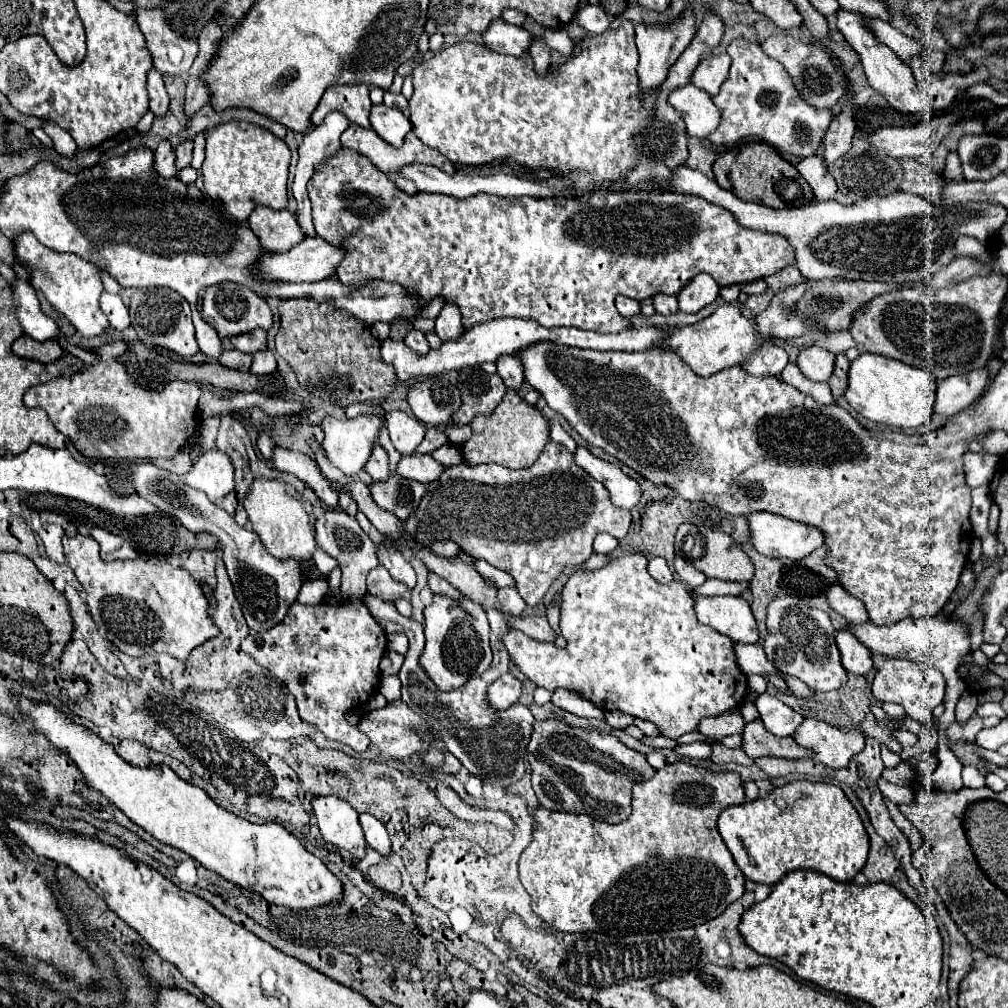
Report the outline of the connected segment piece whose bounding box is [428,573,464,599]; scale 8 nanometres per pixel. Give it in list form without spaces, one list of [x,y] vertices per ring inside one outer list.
[[[434,573],[428,575],[428,587],[430,587],[432,593],[436,593],[436,595],[448,595],[448,597],[452,597],[452,599],[462,599],[462,597],[464,597],[458,589],[454,589],[448,581],[444,581],[442,577],[436,577]]]

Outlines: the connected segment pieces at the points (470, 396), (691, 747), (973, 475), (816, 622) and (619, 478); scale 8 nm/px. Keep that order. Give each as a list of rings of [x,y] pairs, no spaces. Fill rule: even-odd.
[[[464,367],[458,373],[458,389],[462,393],[462,405],[452,415],[454,425],[468,425],[476,415],[488,415],[506,393],[506,387],[498,375],[486,375],[480,367]]]
[[[696,741],[696,743],[686,743],[686,745],[676,745],[674,751],[682,757],[690,757],[690,759],[708,759],[712,755],[710,745]]]
[[[968,451],[964,455],[964,465],[966,465],[966,481],[970,487],[980,487],[980,485],[988,485],[992,481],[992,475],[996,471],[996,463],[998,457],[996,455],[980,455],[980,453],[972,453]]]
[[[796,595],[774,597],[768,603],[766,611],[768,635],[764,639],[764,651],[782,673],[798,677],[814,691],[832,691],[846,683],[846,671],[840,663],[840,651],[834,641],[836,631],[826,611],[810,607]]]
[[[576,447],[574,461],[592,479],[600,481],[610,491],[610,497],[618,507],[632,509],[638,503],[640,485],[632,477],[622,473],[622,469],[618,465],[612,465],[608,461],[602,461],[602,459],[594,457],[586,447]]]

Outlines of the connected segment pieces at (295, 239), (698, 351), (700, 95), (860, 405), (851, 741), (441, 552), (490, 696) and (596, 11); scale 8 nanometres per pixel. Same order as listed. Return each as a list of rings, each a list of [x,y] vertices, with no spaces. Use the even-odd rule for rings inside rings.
[[[260,205],[252,211],[248,223],[254,235],[258,237],[260,245],[276,253],[286,253],[304,239],[296,217],[286,209],[274,211],[270,207]]]
[[[726,303],[726,305],[720,305],[710,317],[706,317],[694,325],[676,327],[658,347],[674,351],[700,377],[710,377],[726,367],[734,367],[734,365],[742,363],[764,341],[766,339],[762,339],[754,329],[754,319],[746,319],[736,305]]]
[[[692,83],[674,89],[668,95],[668,103],[672,103],[672,107],[682,115],[690,137],[706,139],[706,135],[710,135],[720,123],[720,113],[712,103],[712,97],[702,89],[696,89]]]
[[[862,353],[850,363],[846,399],[856,413],[864,415],[870,421],[876,421],[888,427],[910,429],[910,427],[920,427],[928,423],[930,415],[934,413],[936,389],[938,389],[938,381],[926,369],[910,367],[890,357]]]
[[[804,719],[792,739],[800,747],[812,749],[814,761],[832,769],[846,767],[850,759],[864,749],[864,735],[860,729],[834,729],[818,719]]]
[[[436,541],[436,543],[432,543],[430,551],[438,557],[458,557],[458,553],[460,553],[460,549],[454,541]]]
[[[506,673],[498,681],[488,685],[486,701],[488,701],[488,705],[492,705],[492,709],[504,711],[504,709],[508,709],[510,705],[514,705],[518,701],[520,693],[522,693],[520,681],[514,679],[510,673]]]
[[[588,5],[588,7],[584,7],[582,11],[578,11],[576,19],[578,19],[578,23],[580,23],[586,31],[590,31],[592,35],[602,35],[602,33],[610,27],[610,21],[612,21],[612,19],[604,13],[604,9],[602,9],[600,5]]]

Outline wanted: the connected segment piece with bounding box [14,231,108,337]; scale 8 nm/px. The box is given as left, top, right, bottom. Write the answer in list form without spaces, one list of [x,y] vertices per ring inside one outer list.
[[[24,231],[20,237],[16,237],[14,249],[16,249],[16,257],[32,267],[32,287],[42,291],[46,299],[54,305],[54,309],[62,313],[76,327],[80,335],[94,337],[108,329],[108,319],[98,305],[104,285],[96,265],[90,265],[90,261],[84,261],[72,253],[50,251],[48,247],[40,245],[30,231]]]

